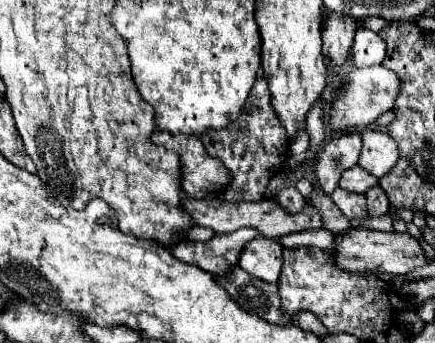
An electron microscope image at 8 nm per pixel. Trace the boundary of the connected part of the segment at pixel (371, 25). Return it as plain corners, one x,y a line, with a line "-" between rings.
369,17
369,19
364,19
362,22
357,23
357,28
365,27
368,29
373,29
375,33
379,33
383,27
387,27
387,25
391,25
393,21
389,21
389,19
383,19
383,17

